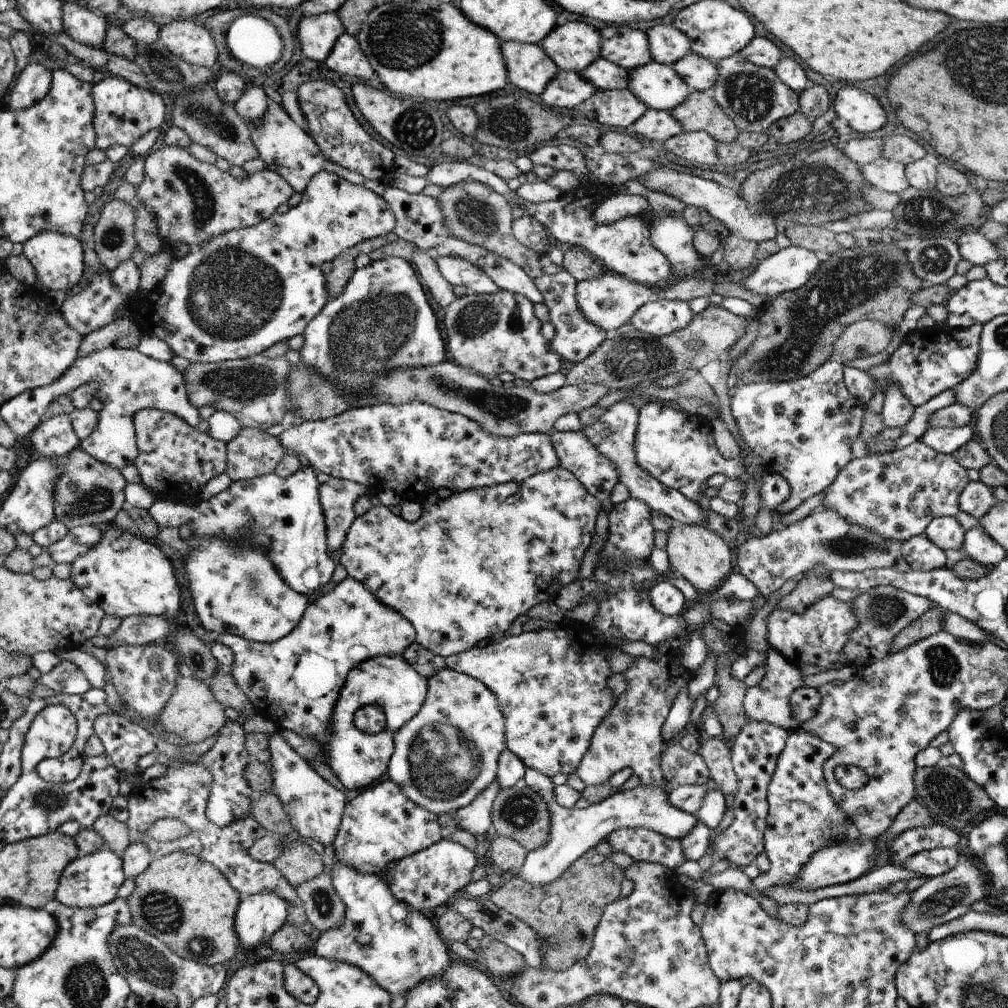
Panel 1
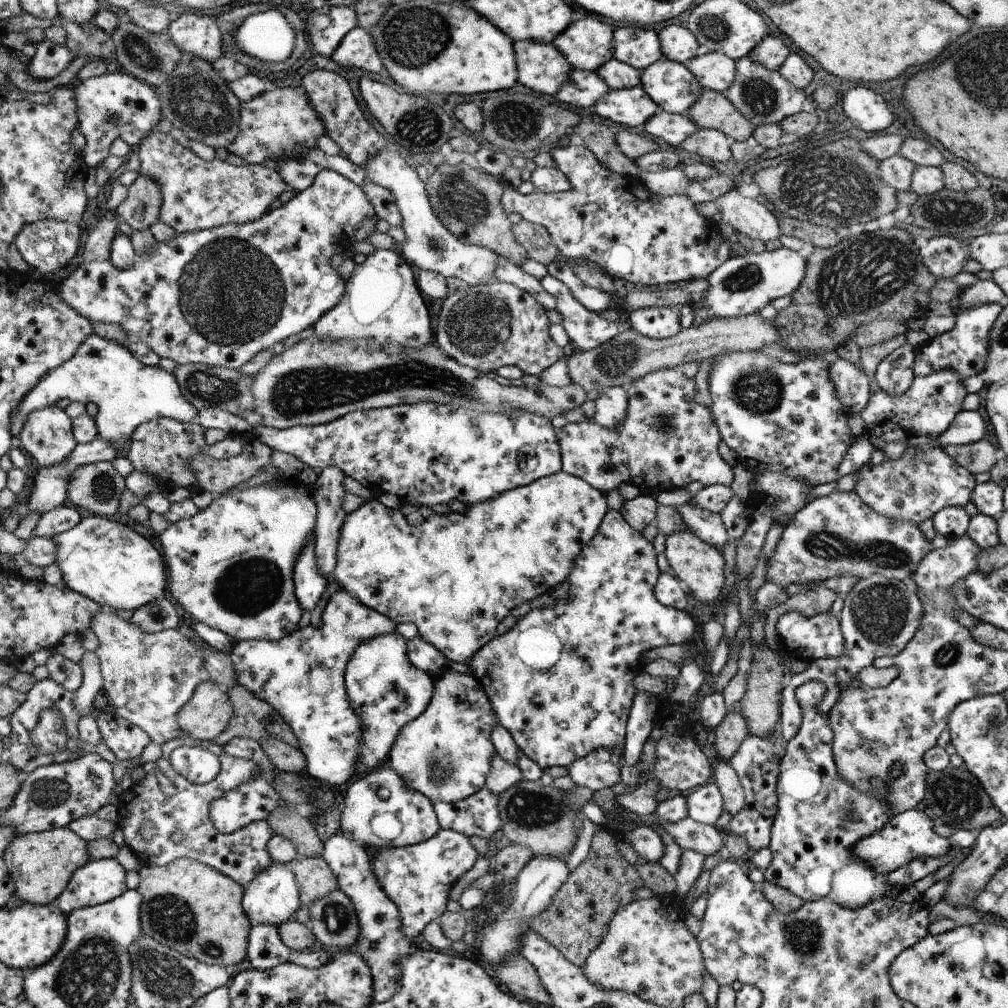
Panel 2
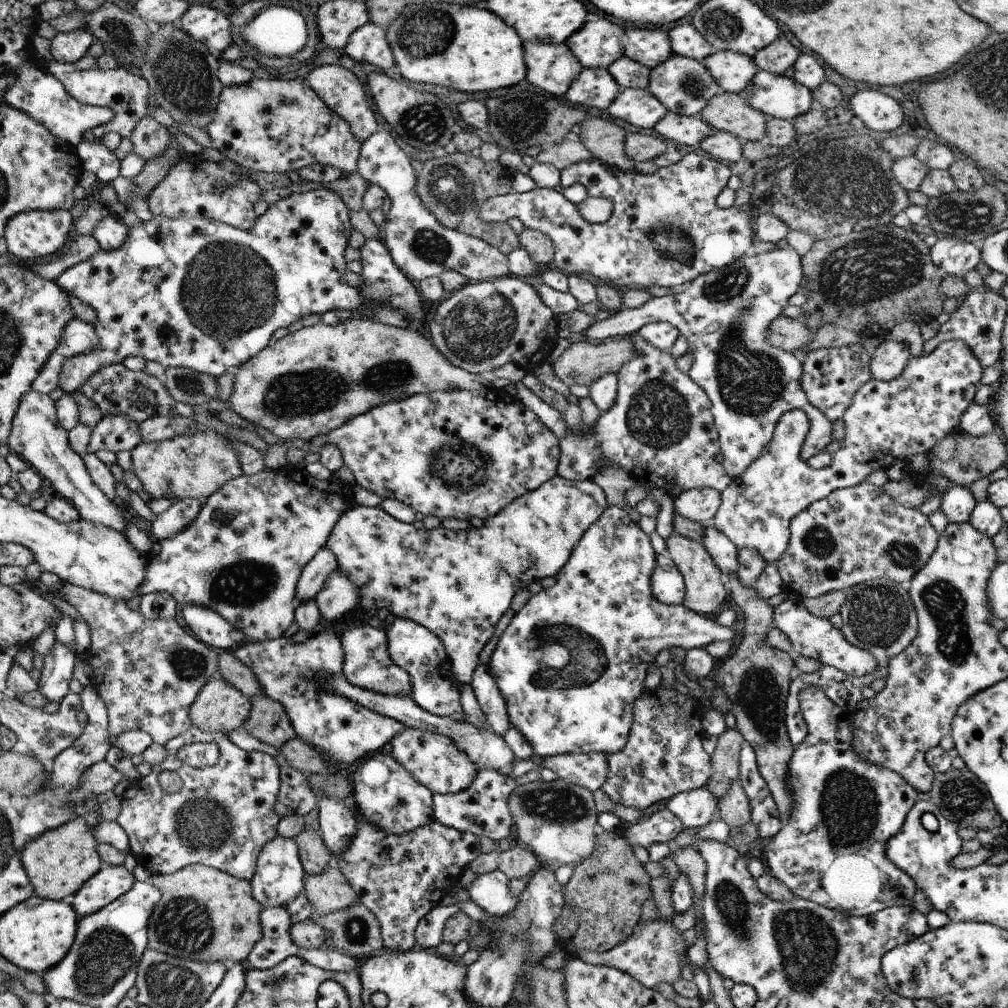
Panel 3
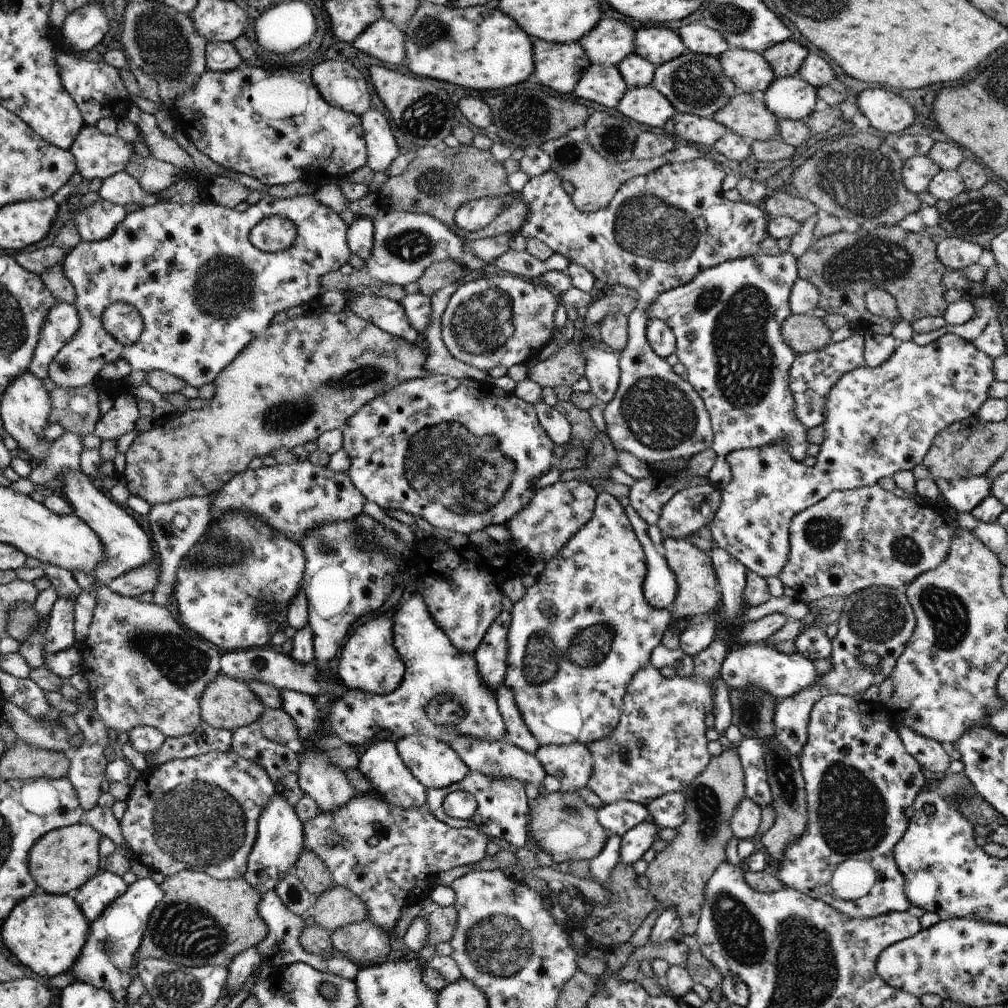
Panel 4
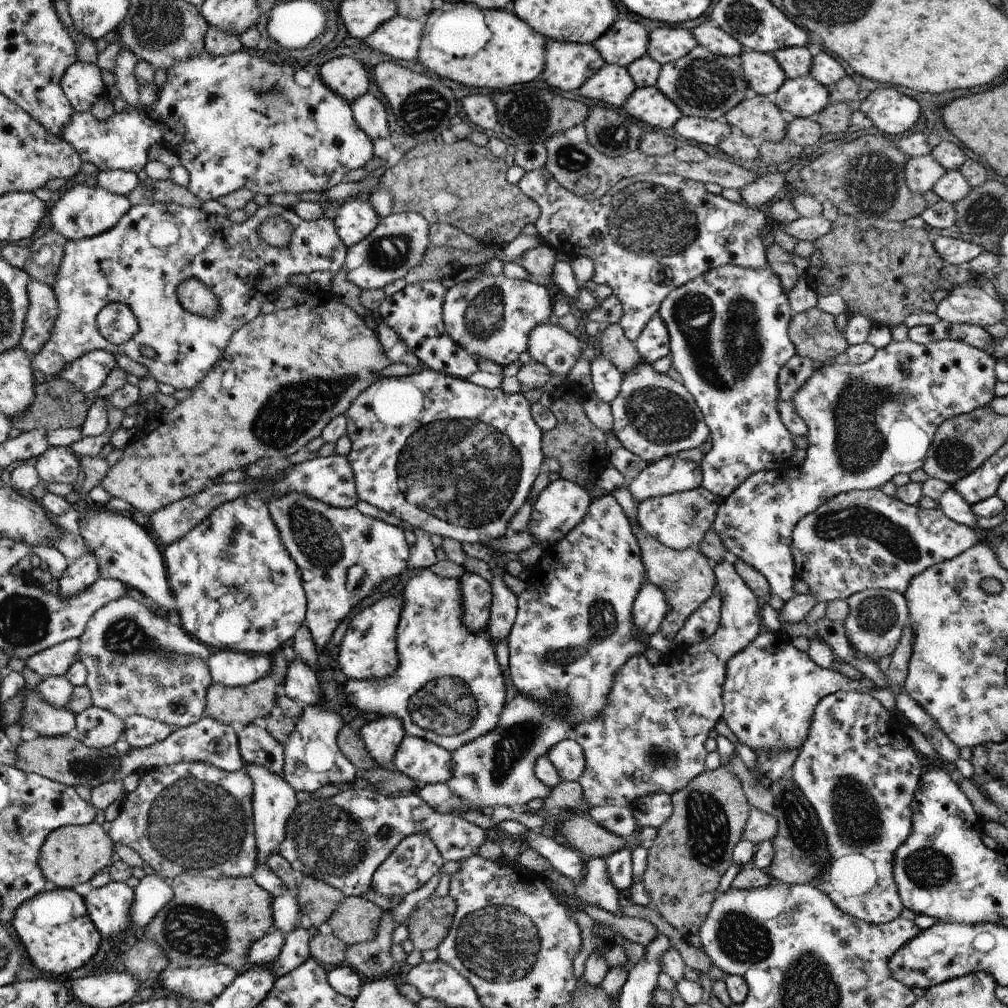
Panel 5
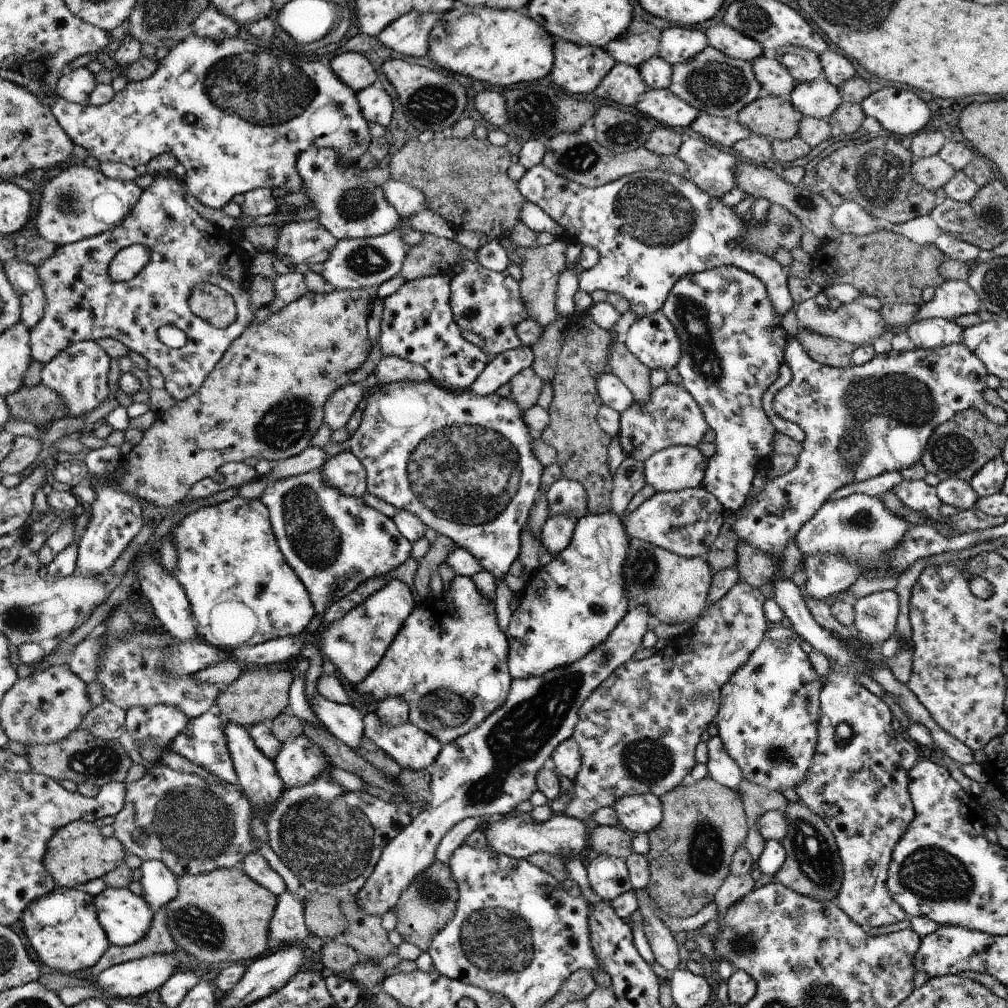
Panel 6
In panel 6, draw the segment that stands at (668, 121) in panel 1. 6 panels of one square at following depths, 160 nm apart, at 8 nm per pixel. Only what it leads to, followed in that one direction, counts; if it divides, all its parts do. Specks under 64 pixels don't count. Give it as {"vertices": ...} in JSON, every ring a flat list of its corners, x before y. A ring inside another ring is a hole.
{"vertices":[[704,112,692,124,691,128,696,134,704,136,706,140,726,146,726,148,733,147,740,140,744,140,751,136,751,131,733,118,721,118,716,116,709,116]]}

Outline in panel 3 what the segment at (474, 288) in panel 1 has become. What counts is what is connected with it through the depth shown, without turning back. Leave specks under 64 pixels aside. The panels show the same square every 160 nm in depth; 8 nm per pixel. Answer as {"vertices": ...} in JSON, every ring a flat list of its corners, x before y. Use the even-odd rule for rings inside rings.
{"vertices":[[376,131,365,140,357,166,358,174,370,185,381,186,390,199,390,212,385,220,388,224,380,227,380,239,389,250,395,266,409,280,419,283,429,277,438,277,442,272,455,271,468,280,481,283,510,274,509,258,500,249,484,240,442,226,425,208,414,192,417,176,410,160,388,132]]}

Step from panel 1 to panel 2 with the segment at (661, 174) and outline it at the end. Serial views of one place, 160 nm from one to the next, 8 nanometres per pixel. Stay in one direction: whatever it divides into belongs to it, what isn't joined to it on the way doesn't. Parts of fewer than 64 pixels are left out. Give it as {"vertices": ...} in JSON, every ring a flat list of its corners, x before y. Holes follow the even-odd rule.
{"vertices":[[732,187,713,201,722,212,723,221,732,226,735,236,742,234,766,243,782,235,777,214,762,203,740,195,737,187]]}

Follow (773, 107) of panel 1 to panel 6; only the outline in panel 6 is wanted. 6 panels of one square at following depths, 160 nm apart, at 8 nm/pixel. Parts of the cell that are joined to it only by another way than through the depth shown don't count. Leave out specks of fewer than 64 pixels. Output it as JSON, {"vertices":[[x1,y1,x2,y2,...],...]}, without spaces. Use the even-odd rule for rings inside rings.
{"vertices":[[825,79,796,84,788,98,803,116,828,119,842,104,840,88]]}

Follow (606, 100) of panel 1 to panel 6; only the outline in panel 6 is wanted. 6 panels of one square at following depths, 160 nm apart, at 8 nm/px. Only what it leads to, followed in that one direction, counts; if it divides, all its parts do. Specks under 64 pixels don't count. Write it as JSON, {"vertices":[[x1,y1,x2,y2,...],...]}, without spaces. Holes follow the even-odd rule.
{"vertices":[[650,89,642,95,635,109,644,117,649,117,649,120,658,121,669,128,688,128,701,115,669,89]]}

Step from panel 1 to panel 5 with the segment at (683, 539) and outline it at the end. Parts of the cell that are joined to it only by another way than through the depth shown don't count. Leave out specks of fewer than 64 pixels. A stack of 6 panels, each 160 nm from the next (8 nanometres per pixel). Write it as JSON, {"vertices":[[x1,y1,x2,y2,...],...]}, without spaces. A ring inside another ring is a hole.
{"vertices":[[634,525,634,534,640,541,640,554,644,554,644,566,646,579,658,586,665,593,666,601,669,604,669,613,661,623,659,629,664,637,673,638,681,631,688,622,691,615,695,614,710,596,714,594,714,570,710,568,704,553,700,553,698,548,688,548,686,550,674,550,654,540,653,537,644,533,639,526]]}

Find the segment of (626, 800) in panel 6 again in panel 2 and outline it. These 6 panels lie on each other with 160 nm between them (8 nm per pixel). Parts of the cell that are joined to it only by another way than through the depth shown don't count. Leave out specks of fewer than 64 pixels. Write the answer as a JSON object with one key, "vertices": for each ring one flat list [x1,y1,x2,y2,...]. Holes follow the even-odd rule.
{"vertices":[[713,781,685,797,688,801,690,819,713,826,714,822,722,816,723,798]]}

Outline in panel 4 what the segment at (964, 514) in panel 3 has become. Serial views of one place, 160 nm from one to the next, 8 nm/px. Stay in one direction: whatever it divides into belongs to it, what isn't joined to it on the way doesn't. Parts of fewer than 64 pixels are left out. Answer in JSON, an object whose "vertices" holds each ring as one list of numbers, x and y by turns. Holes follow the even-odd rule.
{"vertices":[[986,476,959,480,935,480,944,504,956,512,971,512,982,500,991,495,992,483]]}

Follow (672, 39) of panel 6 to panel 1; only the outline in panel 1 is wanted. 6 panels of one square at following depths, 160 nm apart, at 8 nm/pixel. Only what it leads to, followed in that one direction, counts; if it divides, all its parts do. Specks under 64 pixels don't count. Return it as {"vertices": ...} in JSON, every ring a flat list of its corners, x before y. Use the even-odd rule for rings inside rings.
{"vertices":[[605,25,602,29,600,57,630,70,652,61,648,37,629,25]]}

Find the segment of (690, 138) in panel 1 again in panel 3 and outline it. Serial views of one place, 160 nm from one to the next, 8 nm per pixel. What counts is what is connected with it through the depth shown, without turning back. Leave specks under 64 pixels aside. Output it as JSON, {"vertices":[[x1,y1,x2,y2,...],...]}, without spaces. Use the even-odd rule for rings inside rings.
{"vertices":[[714,130,713,134,702,140,698,147,717,161,725,160,729,163,738,162,743,158,742,145,743,141,732,133]]}

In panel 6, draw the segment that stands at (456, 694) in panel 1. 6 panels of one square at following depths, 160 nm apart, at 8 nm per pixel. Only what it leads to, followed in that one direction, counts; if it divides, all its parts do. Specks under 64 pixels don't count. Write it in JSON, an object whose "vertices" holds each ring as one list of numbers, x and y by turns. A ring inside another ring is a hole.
{"vertices":[[368,712,363,716,364,735,372,740,379,748,382,748,389,756,392,756,402,769,424,770,430,768,437,761,437,757,444,747,436,737,430,736,430,732,425,732,424,729,418,728,412,722,404,722,390,726,390,724,382,724,382,718,376,716,376,712]]}

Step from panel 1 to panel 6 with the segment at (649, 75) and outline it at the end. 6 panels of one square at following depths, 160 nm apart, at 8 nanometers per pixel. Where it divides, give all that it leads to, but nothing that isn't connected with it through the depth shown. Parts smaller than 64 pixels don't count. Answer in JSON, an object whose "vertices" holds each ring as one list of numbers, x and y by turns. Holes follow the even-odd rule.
{"vertices":[[711,47,704,48,702,53,687,62,672,65,672,80,668,89,700,113,721,118,735,117,742,108,749,107,763,95,752,62,734,59]]}

